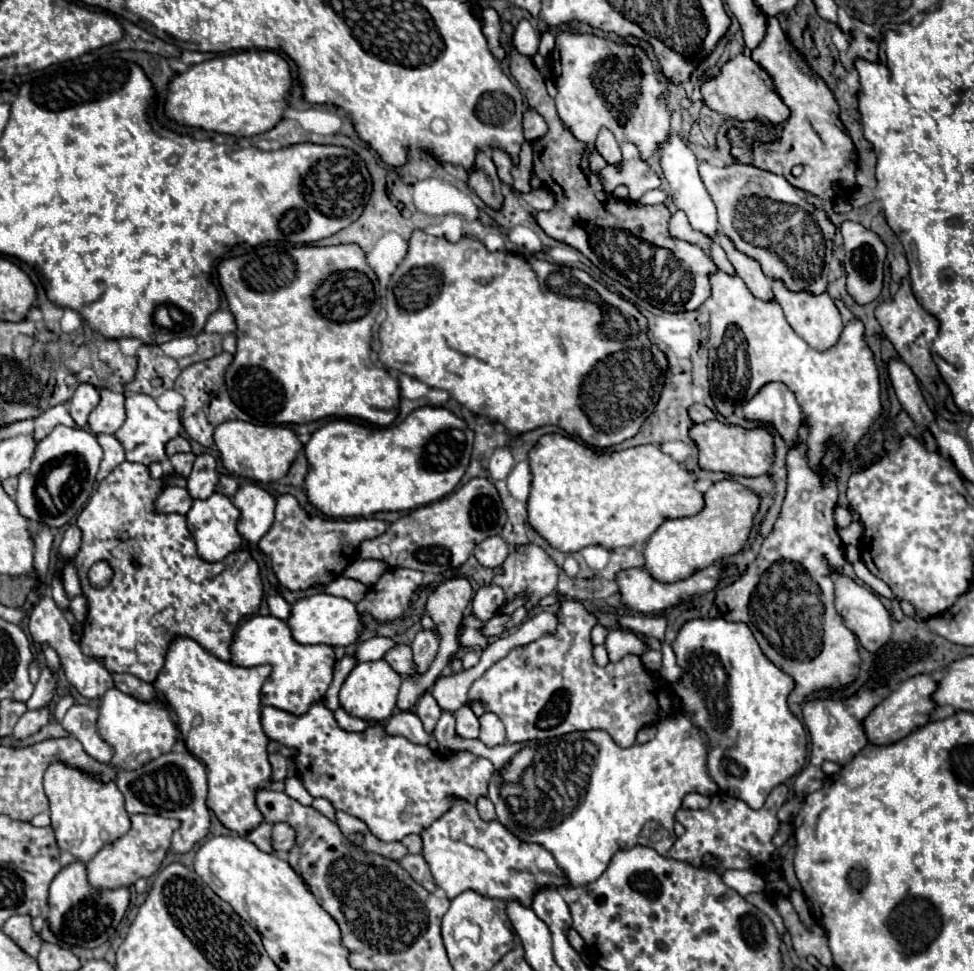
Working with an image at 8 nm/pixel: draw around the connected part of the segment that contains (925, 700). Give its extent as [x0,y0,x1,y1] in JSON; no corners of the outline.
[862,676,936,746]

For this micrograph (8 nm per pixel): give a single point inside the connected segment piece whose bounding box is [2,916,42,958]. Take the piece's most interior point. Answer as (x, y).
(19, 928)

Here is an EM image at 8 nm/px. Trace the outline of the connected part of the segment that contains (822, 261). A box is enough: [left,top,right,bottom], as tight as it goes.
[700,162,836,296]

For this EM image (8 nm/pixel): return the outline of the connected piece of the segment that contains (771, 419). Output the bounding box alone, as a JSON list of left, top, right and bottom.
[744,384,802,446]

